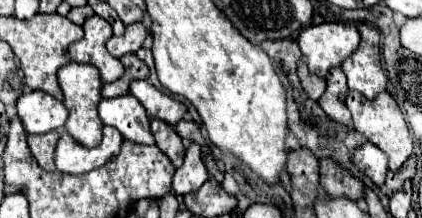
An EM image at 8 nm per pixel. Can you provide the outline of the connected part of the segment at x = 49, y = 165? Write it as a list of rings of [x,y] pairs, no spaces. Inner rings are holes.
[[[47,132],[47,134],[41,134],[41,136],[29,136],[27,138],[31,154],[39,162],[39,166],[43,170],[47,170],[47,172],[53,172],[55,170],[53,152],[55,152],[57,140],[59,140],[59,134],[57,132]]]

